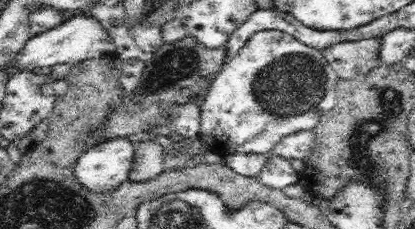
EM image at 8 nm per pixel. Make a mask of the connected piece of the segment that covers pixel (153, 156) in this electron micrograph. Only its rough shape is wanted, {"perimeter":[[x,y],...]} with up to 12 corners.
{"perimeter":[[152,139],[133,145],[130,180],[146,181],[167,169]]}

